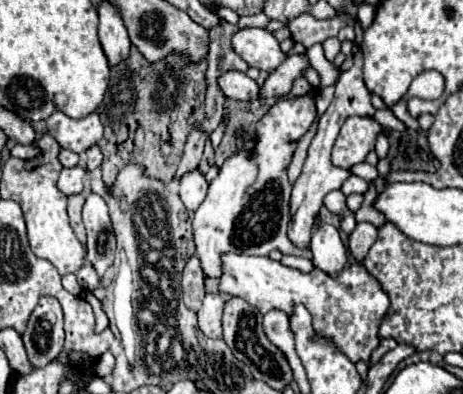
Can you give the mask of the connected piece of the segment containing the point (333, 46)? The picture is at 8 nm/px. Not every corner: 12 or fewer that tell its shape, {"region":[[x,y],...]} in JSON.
{"region":[[336,37],[326,39],[324,45],[326,59],[334,61],[340,53],[340,41]]}

